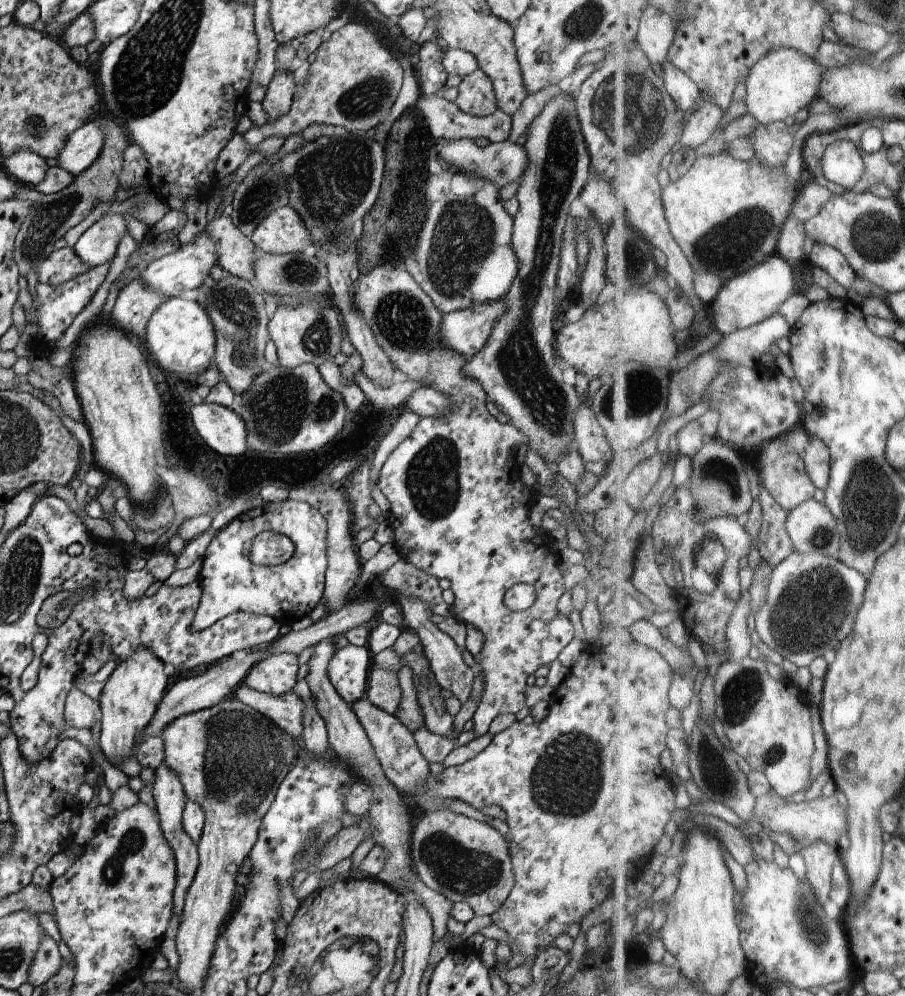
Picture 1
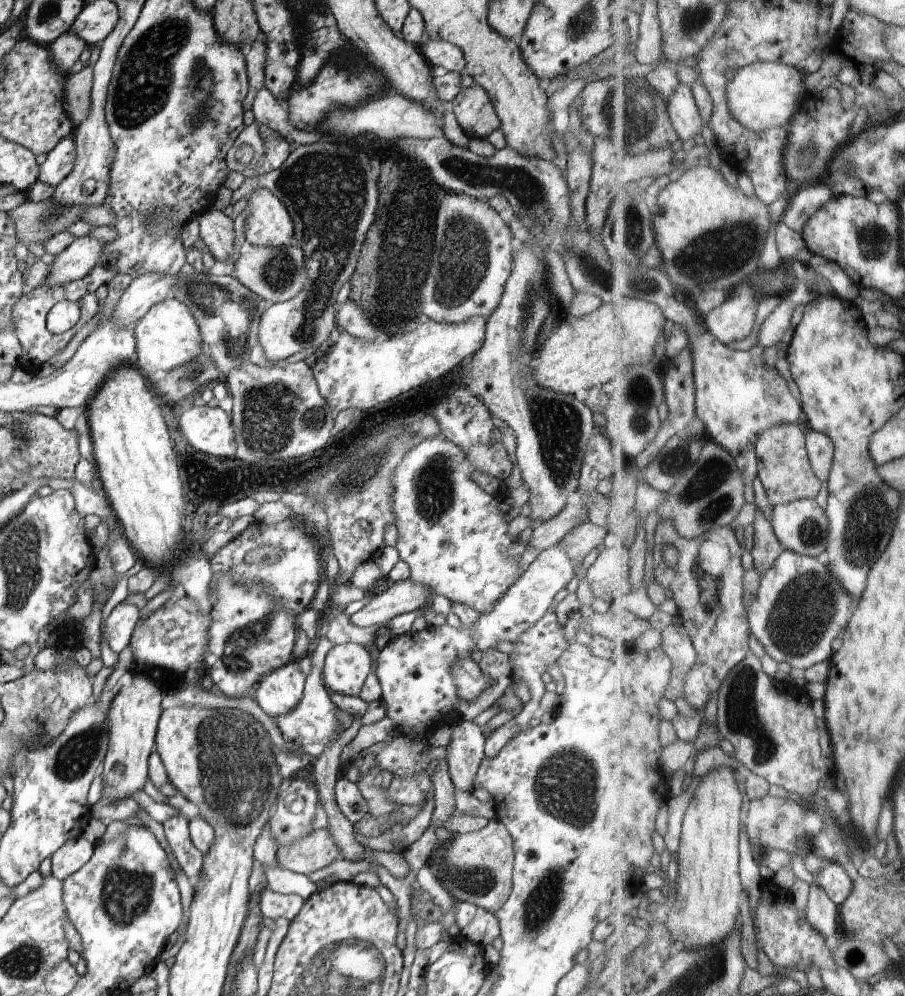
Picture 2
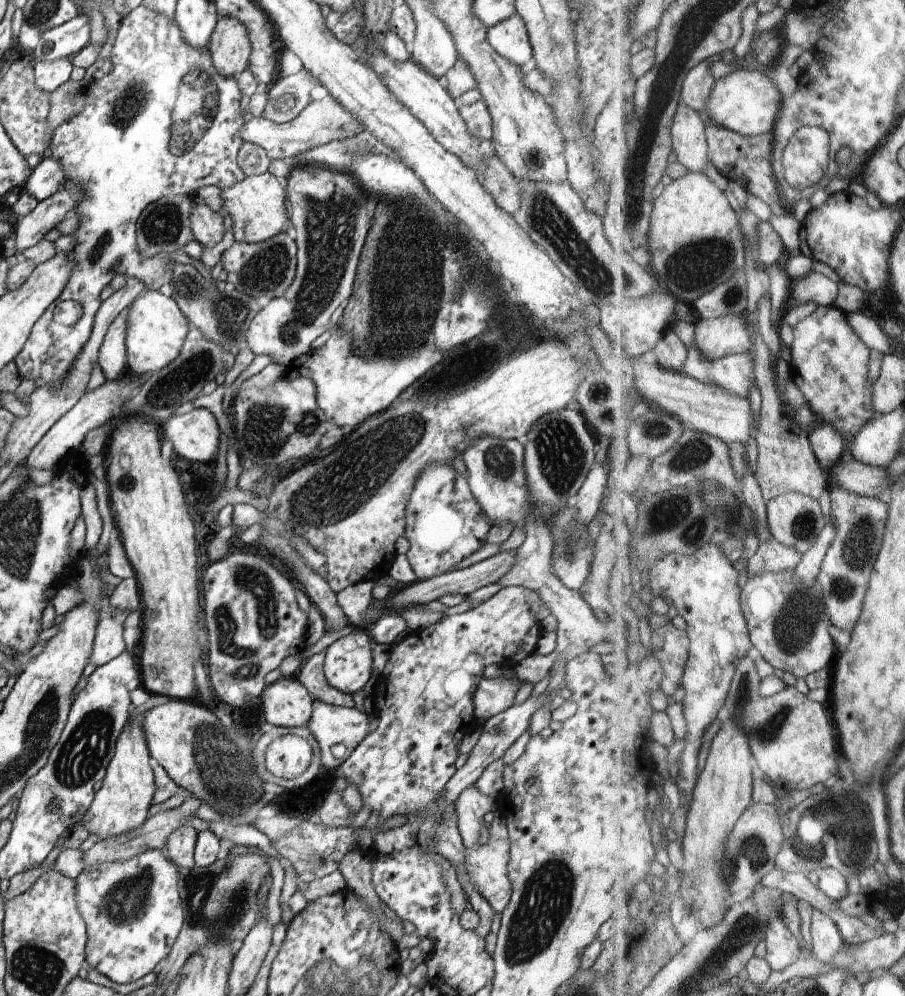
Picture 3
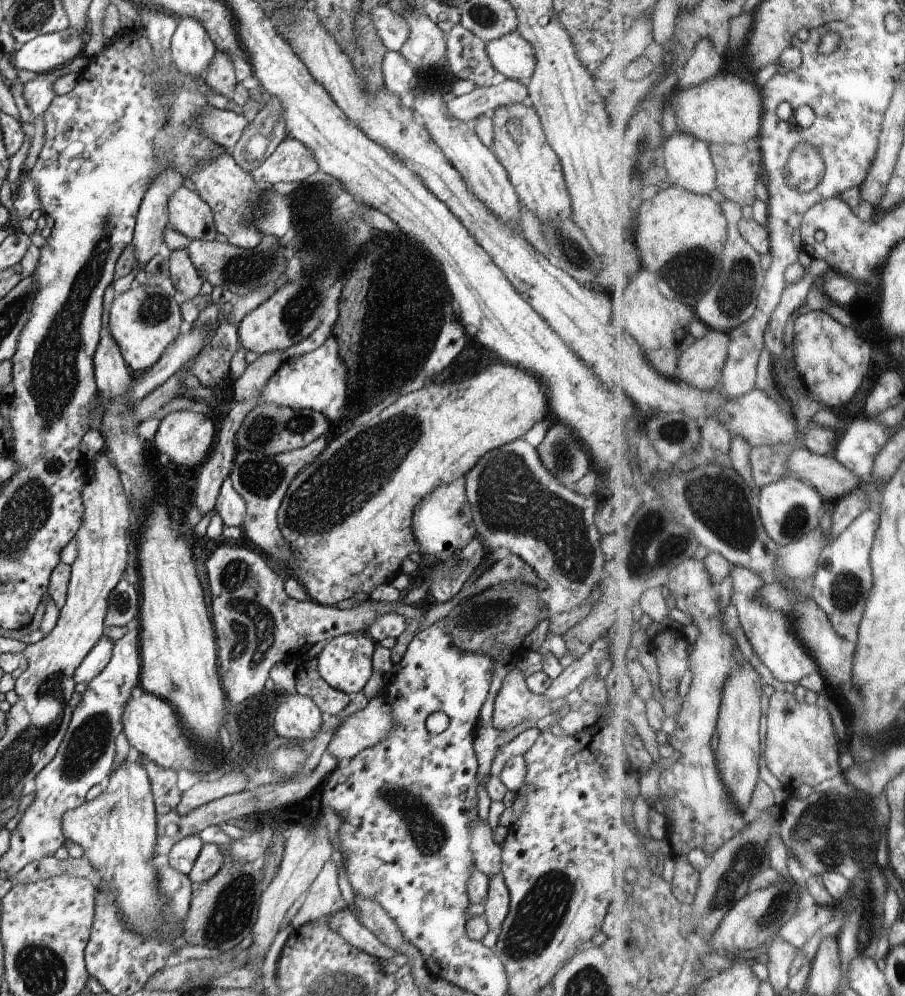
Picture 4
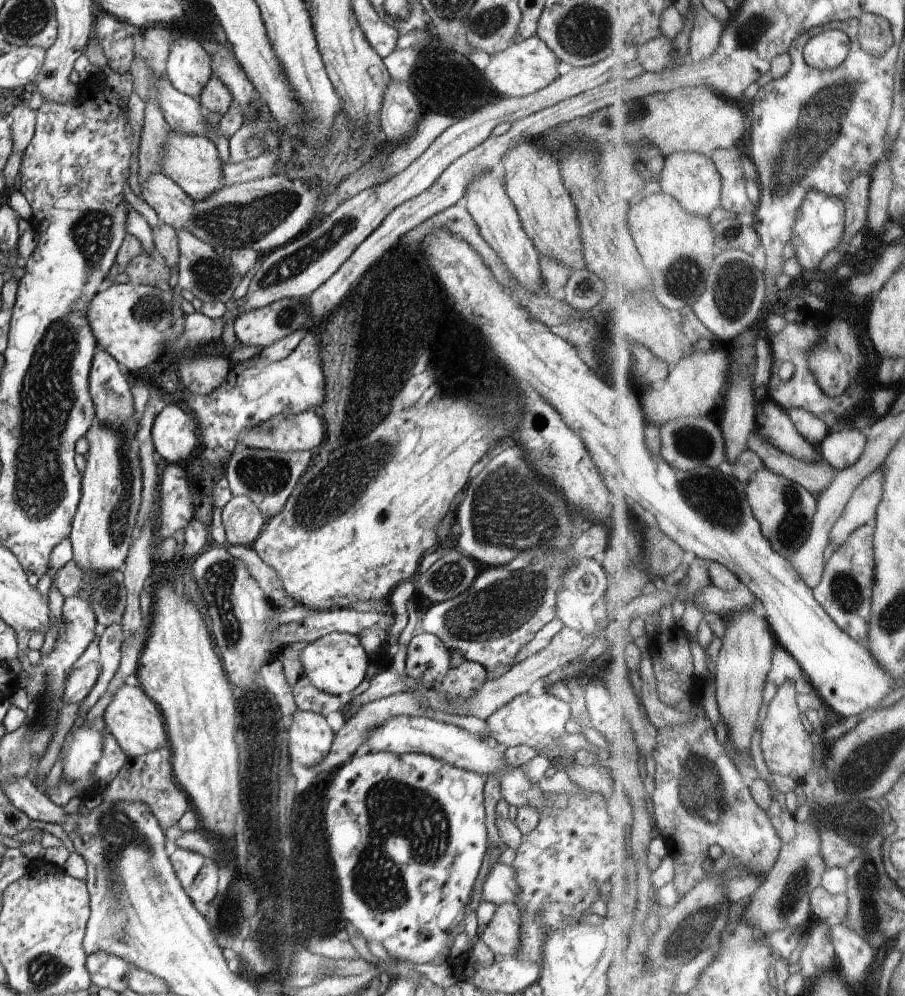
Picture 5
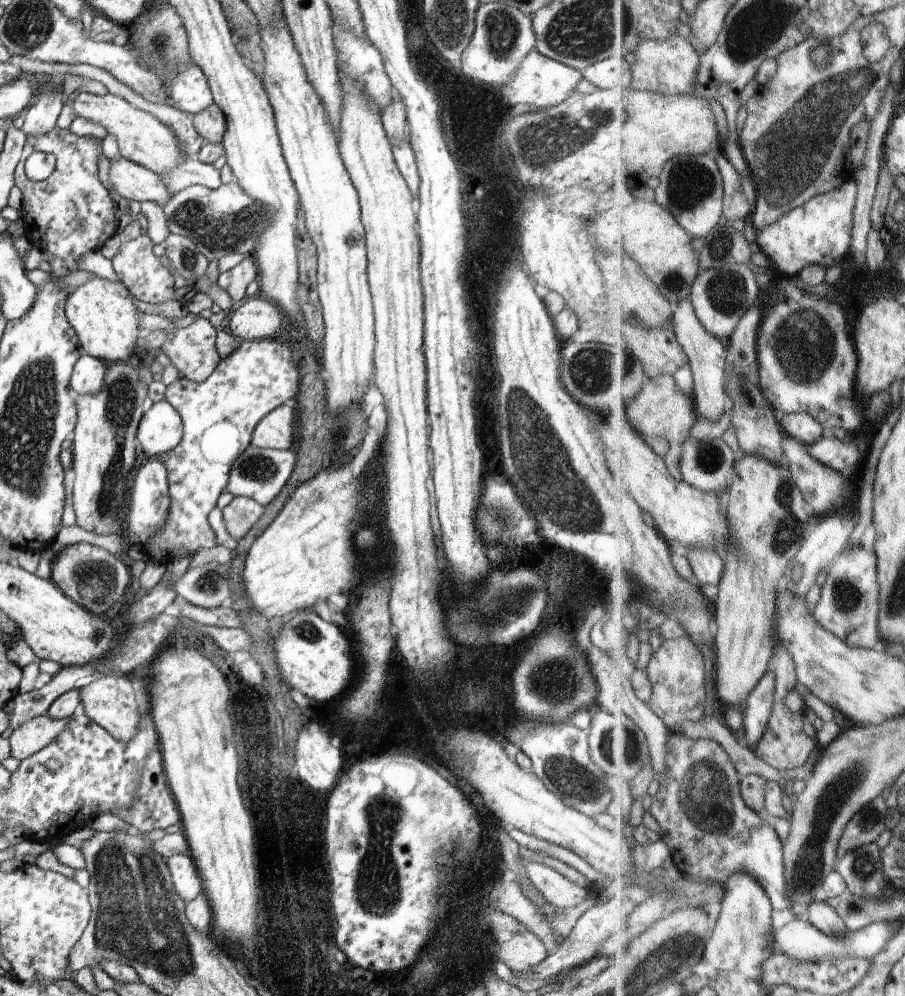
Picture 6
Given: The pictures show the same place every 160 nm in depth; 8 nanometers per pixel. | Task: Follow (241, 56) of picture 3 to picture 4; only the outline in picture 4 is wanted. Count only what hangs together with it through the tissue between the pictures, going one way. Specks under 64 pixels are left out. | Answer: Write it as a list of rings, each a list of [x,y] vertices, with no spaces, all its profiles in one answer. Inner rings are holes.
[[[216,49],[215,57],[212,57],[204,76],[204,80],[209,84],[214,94],[234,96],[233,90],[236,89],[238,82],[233,60],[228,53]]]

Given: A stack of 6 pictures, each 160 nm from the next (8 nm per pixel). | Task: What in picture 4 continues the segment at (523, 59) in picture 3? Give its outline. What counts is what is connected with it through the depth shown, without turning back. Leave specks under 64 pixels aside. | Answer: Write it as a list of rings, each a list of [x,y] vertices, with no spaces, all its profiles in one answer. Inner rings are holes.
[[[518,30],[488,41],[485,51],[496,72],[504,74],[507,82],[516,79],[528,84],[535,69],[535,52]]]

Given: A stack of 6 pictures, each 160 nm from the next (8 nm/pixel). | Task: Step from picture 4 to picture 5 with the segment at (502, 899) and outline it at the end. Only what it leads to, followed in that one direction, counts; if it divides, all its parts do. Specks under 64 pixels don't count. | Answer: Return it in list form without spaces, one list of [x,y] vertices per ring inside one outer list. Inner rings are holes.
[[[500,904],[494,914],[496,916],[490,920],[480,939],[490,952],[500,954],[504,958],[516,959],[518,952],[522,950],[520,914],[512,904]]]

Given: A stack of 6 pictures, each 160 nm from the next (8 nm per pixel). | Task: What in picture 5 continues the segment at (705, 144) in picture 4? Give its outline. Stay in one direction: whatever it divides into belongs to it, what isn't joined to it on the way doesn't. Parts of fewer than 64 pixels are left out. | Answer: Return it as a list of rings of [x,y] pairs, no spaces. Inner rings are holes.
[[[694,151],[674,152],[667,156],[666,168],[662,173],[662,178],[659,180],[661,190],[676,196],[681,204],[684,204],[686,210],[709,218],[712,212],[722,205],[724,196],[724,178],[720,168],[712,157]]]

